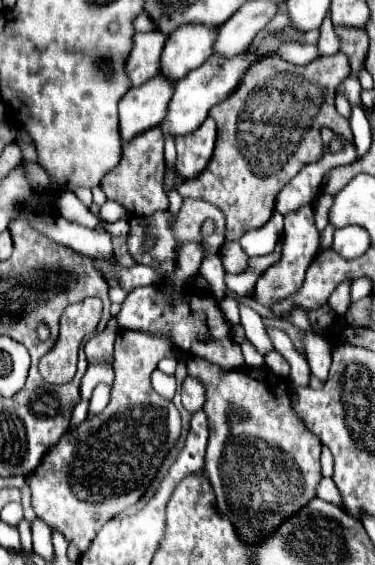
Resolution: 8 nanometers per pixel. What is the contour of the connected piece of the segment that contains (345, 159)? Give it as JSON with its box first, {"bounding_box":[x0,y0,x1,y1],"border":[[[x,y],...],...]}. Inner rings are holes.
{"bounding_box":[275,128,357,214],"border":[[[321,128],[321,136],[323,136],[323,142],[325,142],[325,150],[323,150],[321,158],[311,162],[311,164],[305,164],[301,168],[301,172],[281,190],[281,194],[277,196],[277,202],[275,202],[275,210],[279,214],[287,214],[287,212],[299,208],[299,204],[311,202],[311,198],[319,192],[321,178],[331,168],[357,162],[357,146],[353,142],[345,140],[343,142],[343,150],[333,154],[333,152],[329,152],[329,140],[331,138],[339,140],[337,132],[333,132],[329,128]]]}

